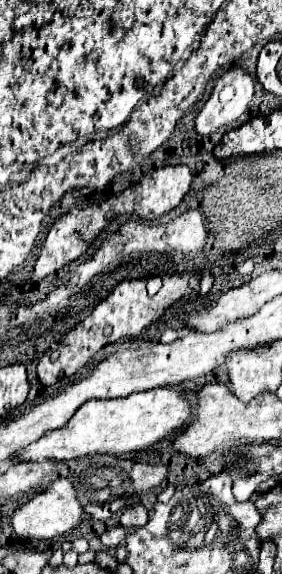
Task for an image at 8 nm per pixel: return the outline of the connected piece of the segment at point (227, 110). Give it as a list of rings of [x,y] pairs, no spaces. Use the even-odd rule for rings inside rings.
[[[230,66],[216,82],[208,102],[196,118],[196,132],[206,138],[218,128],[238,120],[250,106],[254,78],[242,66]]]

